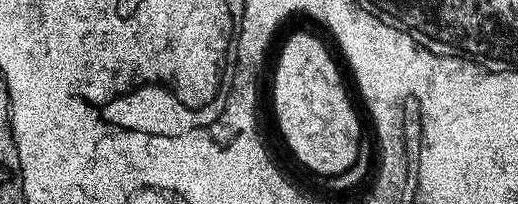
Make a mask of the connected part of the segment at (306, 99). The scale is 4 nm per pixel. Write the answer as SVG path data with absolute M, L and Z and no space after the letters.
M298 31L285 41L274 69L272 105L280 135L302 166L331 179L337 174L336 159L344 172L355 165L357 145L338 143L358 144L364 131L331 53L314 34Z

